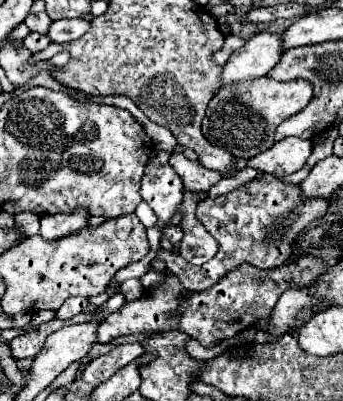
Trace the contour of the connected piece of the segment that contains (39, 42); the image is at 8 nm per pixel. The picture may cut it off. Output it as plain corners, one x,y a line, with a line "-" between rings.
29,33
29,37
23,39
25,49
31,49
31,53
39,53
39,51
43,51
49,43
51,43
49,37
41,37
39,33

